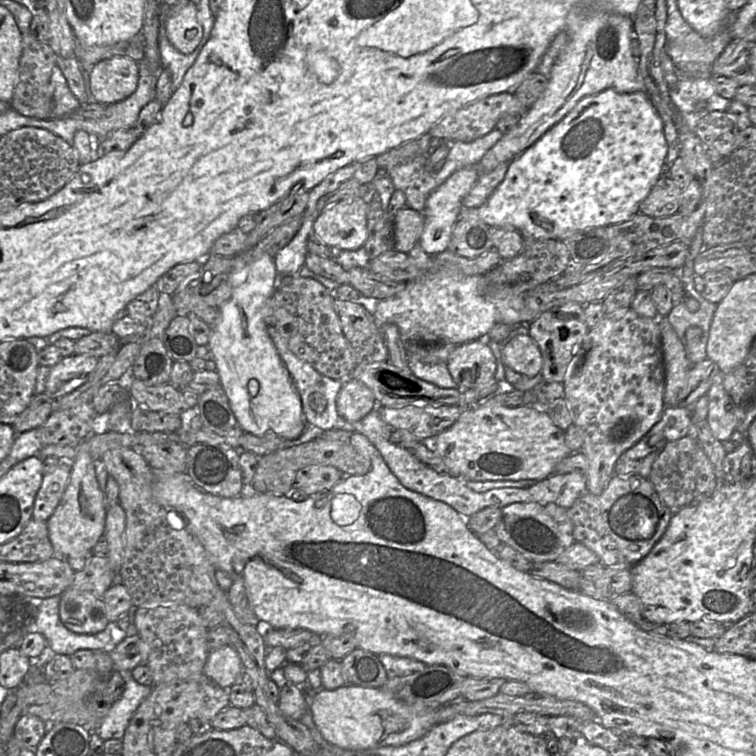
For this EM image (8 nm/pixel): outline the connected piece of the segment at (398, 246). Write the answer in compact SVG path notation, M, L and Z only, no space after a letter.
M404 207L396 213L393 223L393 249L402 253L410 252L419 243L424 230L425 217L423 212Z

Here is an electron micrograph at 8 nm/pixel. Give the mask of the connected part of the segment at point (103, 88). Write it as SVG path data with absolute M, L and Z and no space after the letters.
M115 56L96 63L89 70L89 87L95 102L110 105L135 92L139 63L126 56Z

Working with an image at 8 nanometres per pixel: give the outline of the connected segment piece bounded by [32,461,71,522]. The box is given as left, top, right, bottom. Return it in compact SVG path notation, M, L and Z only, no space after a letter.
M61 461L53 471L43 475L41 486L35 496L32 518L47 521L60 502L69 482L71 465Z

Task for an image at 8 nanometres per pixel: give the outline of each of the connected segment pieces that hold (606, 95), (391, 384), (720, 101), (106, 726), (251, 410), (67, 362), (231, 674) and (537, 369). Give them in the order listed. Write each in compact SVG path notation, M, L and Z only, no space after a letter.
M612 89L603 91L579 102L566 117L548 130L535 144L510 161L504 180L488 200L477 208L462 207L458 220L480 220L489 227L511 227L518 230L523 238L559 240L564 240L573 233L585 229L608 227L623 223L638 213L641 202L664 174L668 148L669 144L665 138L663 120L645 92L620 93Z
M390 362L356 365L350 378L365 384L373 392L379 407L404 408L413 405L457 405L460 400L459 390L440 388L417 378L410 370L401 370Z
M681 78L670 89L676 112L689 130L694 131L700 120L710 112L727 112L732 100L721 97L711 78Z
M122 671L121 675L124 679L124 689L121 696L113 703L107 715L101 720L95 729L90 729L91 732L96 732L104 741L108 739L122 739L129 722L142 701L151 693L152 687L145 686L136 682L131 674L131 671Z
M263 256L252 263L246 280L236 286L231 297L218 308L218 318L212 327L208 343L209 358L216 363L220 384L225 391L230 407L239 426L244 432L256 436L275 434L286 440L297 440L308 429L304 418L300 396L292 377L283 363L266 325L267 304L270 301L279 273L274 257Z
M73 354L62 357L51 367L44 393L53 399L71 393L86 382L98 361L99 358L92 355Z
M232 645L210 651L203 668L203 673L224 689L229 689L239 682L243 672L241 658Z
M528 333L511 336L502 344L504 366L508 366L526 377L534 377L541 373L542 355L537 343Z

